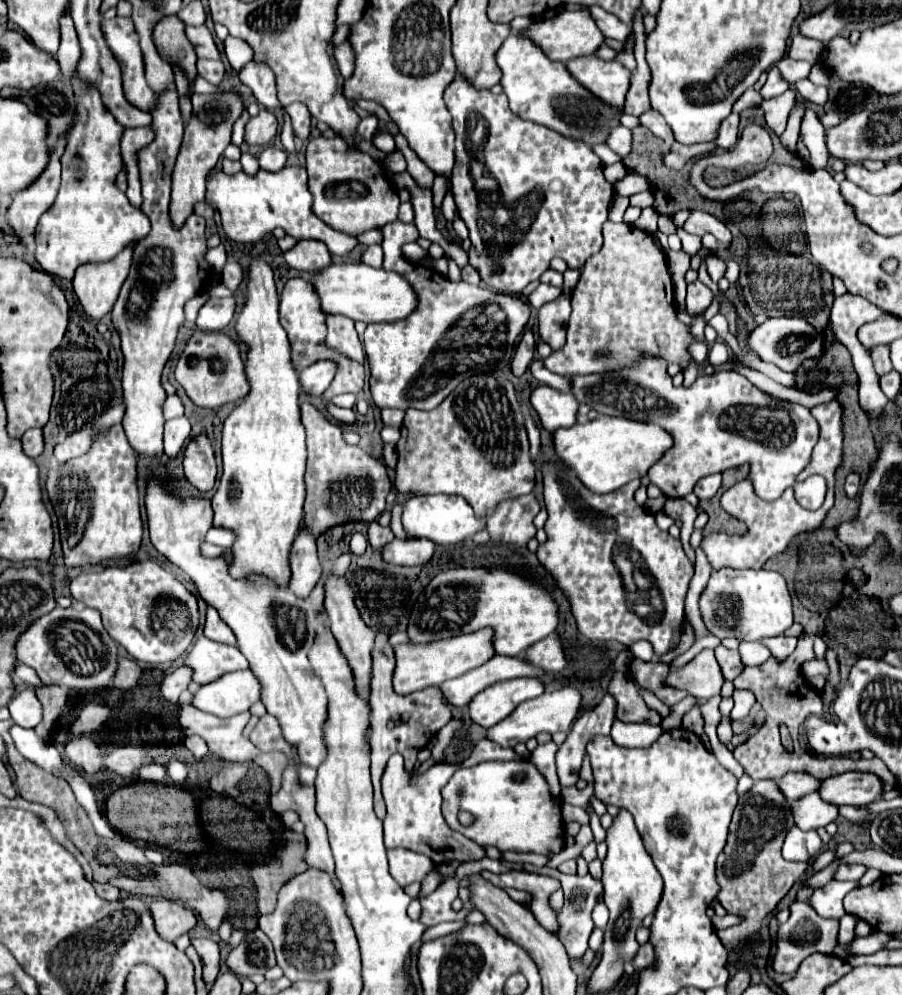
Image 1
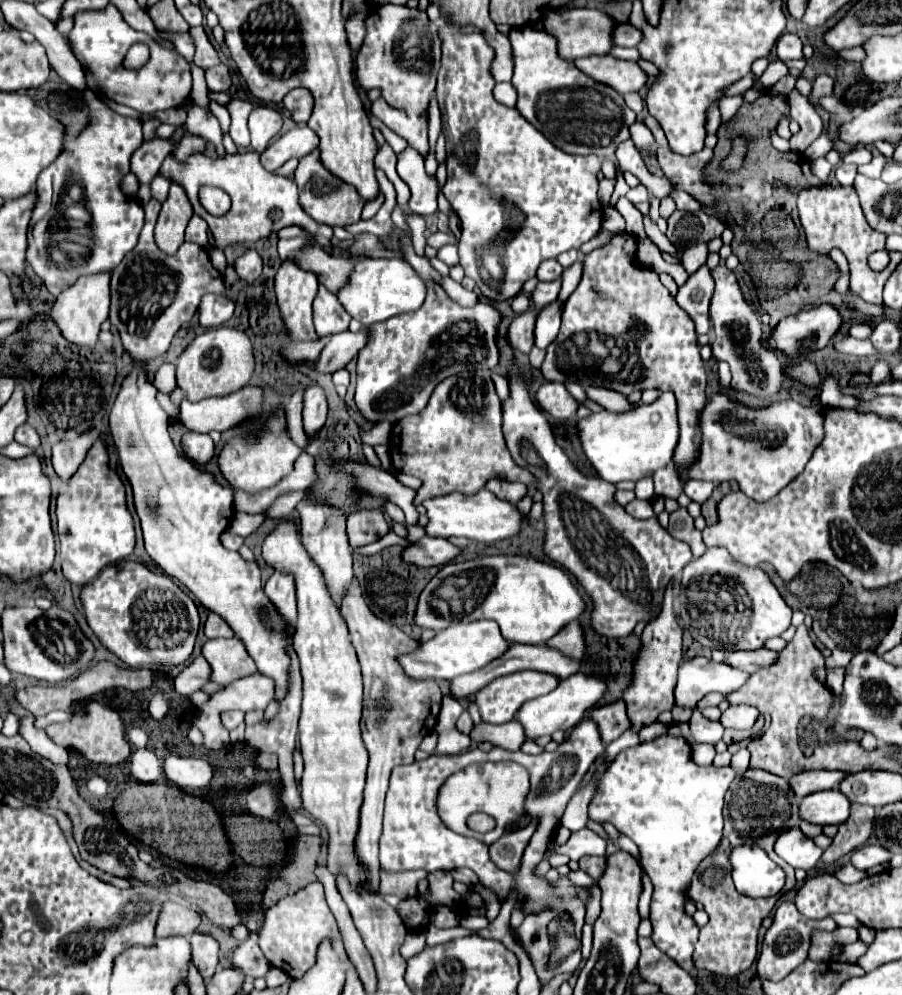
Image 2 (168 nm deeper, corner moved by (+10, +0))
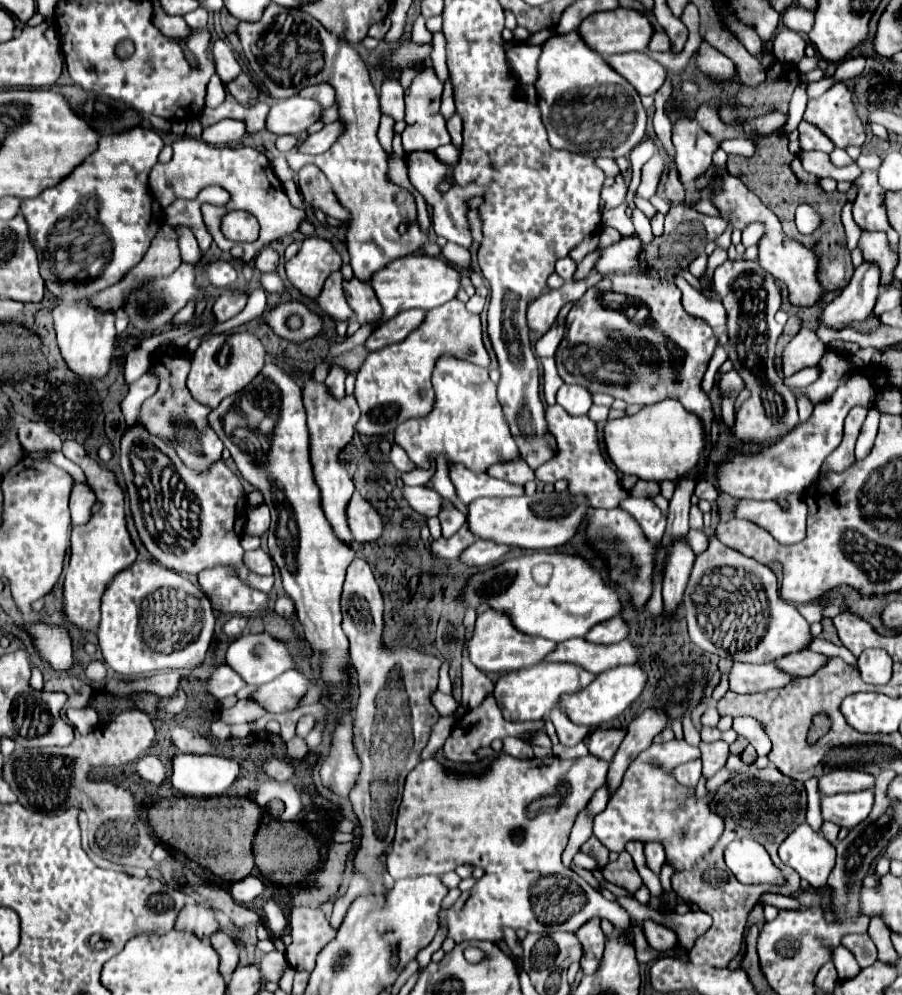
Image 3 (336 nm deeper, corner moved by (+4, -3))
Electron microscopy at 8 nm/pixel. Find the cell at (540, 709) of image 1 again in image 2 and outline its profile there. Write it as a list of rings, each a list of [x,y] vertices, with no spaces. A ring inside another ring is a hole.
[[[573,674],[565,680],[561,680],[561,684],[557,684],[557,688],[553,692],[525,702],[521,712],[517,712],[517,722],[525,728],[525,736],[529,740],[535,740],[543,734],[553,734],[555,730],[569,732],[583,720],[585,712],[601,700],[603,692],[605,692],[603,680],[599,680],[595,676],[587,676],[587,674]]]

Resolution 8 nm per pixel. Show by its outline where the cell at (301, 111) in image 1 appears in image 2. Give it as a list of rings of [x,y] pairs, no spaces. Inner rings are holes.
[[[295,88],[283,98],[283,106],[289,110],[291,120],[295,124],[307,122],[311,116],[311,110],[313,110],[313,98],[305,88]]]

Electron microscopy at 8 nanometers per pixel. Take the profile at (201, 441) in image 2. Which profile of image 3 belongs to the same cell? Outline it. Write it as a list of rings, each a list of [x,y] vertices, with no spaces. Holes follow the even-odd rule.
[[[163,345],[151,353],[149,361],[151,361],[149,371],[159,379],[159,385],[157,385],[155,395],[145,399],[141,405],[141,423],[153,435],[167,439],[175,447],[179,459],[187,467],[191,467],[195,471],[207,471],[207,467],[211,467],[211,463],[221,459],[223,443],[215,435],[215,431],[211,431],[211,427],[207,427],[207,415],[211,409],[207,405],[201,405],[199,401],[195,401],[191,397],[189,389],[185,387],[185,371],[189,371],[189,367],[191,367],[191,361],[187,359],[187,351],[173,347],[173,345]]]

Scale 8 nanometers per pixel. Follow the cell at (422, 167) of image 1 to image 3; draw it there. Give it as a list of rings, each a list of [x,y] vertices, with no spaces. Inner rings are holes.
[[[433,67],[423,69],[405,91],[405,121],[409,125],[429,119],[439,111],[443,83]]]

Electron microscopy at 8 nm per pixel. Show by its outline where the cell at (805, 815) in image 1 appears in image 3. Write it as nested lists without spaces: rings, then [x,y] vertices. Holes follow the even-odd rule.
[[[873,789],[851,793],[851,795],[831,795],[823,797],[821,811],[825,821],[833,821],[839,827],[853,829],[857,823],[867,819],[873,807]]]

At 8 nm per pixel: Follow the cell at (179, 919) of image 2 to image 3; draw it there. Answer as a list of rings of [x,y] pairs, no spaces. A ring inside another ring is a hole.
[[[185,905],[177,917],[175,929],[191,931],[199,939],[209,939],[213,933],[219,931],[219,923],[215,919],[213,909],[207,909],[201,905]]]

